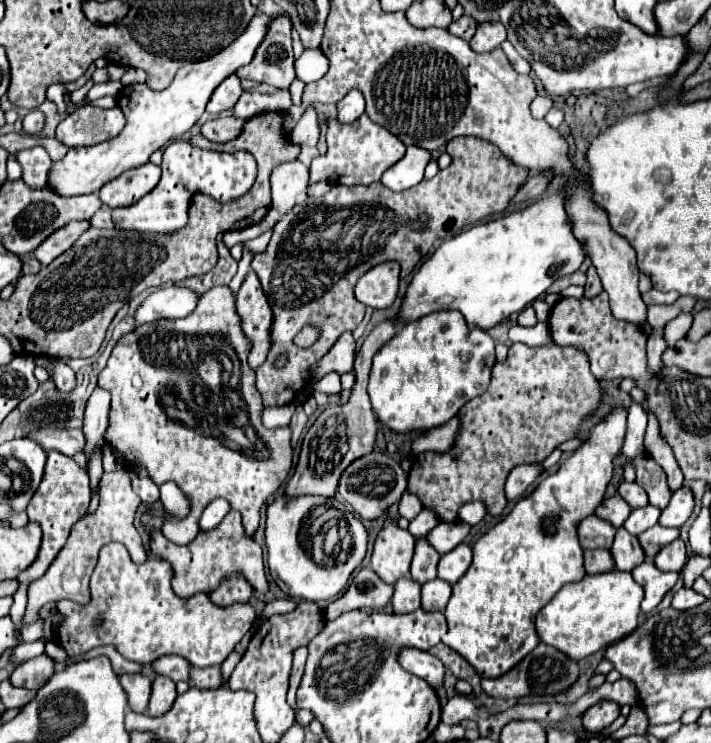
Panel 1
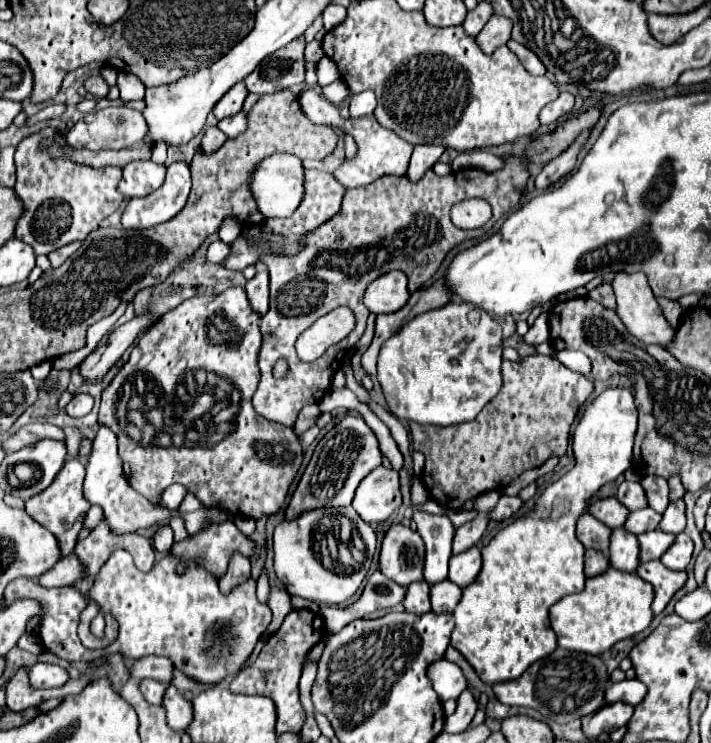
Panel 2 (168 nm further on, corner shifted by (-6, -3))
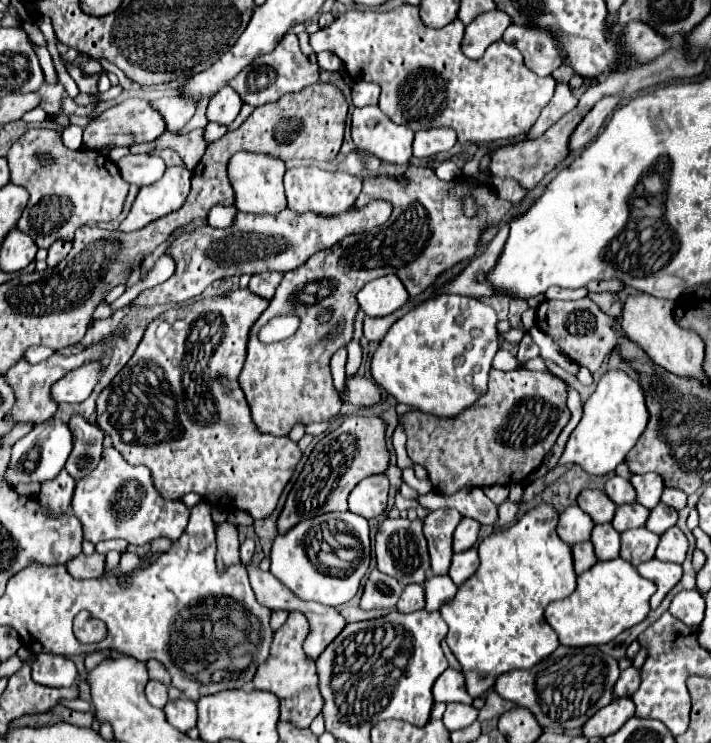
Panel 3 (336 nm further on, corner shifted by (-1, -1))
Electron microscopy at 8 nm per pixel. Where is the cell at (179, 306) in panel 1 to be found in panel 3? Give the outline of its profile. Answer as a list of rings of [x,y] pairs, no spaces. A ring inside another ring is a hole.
[[[97,362],[83,364],[67,372],[59,382],[55,382],[51,392],[59,404],[61,402],[83,402],[91,394],[99,378],[101,378],[101,366]]]

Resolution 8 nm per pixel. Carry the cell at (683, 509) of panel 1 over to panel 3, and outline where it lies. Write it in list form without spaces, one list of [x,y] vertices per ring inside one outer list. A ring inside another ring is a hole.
[[[659,502],[651,510],[651,516],[649,516],[645,528],[651,530],[651,532],[655,532],[655,534],[663,534],[671,526],[675,526],[675,522],[677,522],[677,510],[671,508],[671,506],[667,506],[667,504],[663,504],[663,502]]]

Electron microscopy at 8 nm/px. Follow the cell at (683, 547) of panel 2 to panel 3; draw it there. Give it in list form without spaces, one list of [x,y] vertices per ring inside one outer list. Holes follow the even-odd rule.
[[[677,526],[669,528],[665,534],[661,534],[661,542],[657,546],[655,558],[663,560],[663,562],[683,564],[685,554],[687,554],[687,538]]]

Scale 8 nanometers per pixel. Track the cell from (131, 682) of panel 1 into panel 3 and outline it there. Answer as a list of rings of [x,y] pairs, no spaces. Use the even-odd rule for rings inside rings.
[[[149,680],[147,688],[145,688],[145,696],[147,696],[147,700],[149,700],[151,706],[163,708],[167,704],[167,686],[163,682]]]

